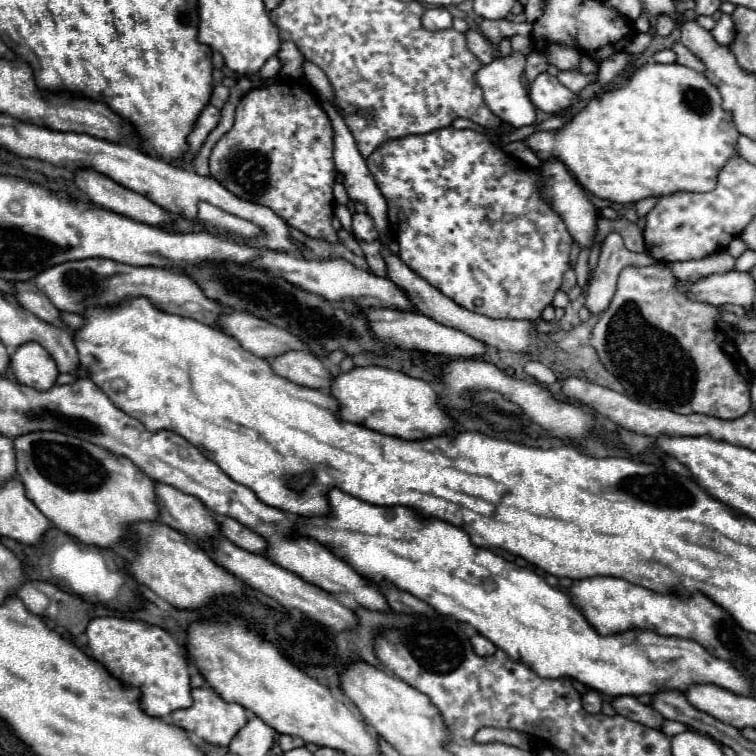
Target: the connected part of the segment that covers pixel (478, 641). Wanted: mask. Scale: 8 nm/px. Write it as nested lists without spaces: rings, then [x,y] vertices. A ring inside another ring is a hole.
[[[475,634],[473,638],[471,638],[471,644],[473,644],[473,650],[475,650],[475,654],[477,656],[489,656],[489,654],[495,654],[495,650],[497,650],[497,646],[491,642],[491,640],[487,640],[485,636],[481,636],[481,634]]]

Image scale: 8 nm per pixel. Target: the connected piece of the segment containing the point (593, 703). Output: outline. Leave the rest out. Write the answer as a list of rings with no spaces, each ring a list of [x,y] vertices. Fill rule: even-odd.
[[[591,690],[591,692],[587,692],[587,694],[583,696],[583,706],[585,706],[585,710],[587,710],[589,714],[599,714],[599,712],[601,712],[601,702],[603,702],[603,698],[601,698],[601,694],[595,692],[595,690]]]

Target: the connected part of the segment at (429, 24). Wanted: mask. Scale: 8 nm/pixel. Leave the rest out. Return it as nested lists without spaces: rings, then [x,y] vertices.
[[[429,8],[423,14],[423,26],[427,30],[445,30],[453,26],[453,16],[445,8]]]

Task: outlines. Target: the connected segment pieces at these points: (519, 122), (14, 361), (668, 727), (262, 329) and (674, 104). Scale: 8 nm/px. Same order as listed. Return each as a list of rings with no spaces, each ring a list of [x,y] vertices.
[[[513,36],[511,38],[511,46],[513,46],[513,54],[507,58],[497,58],[491,64],[485,64],[477,74],[475,80],[483,90],[483,100],[485,104],[491,108],[493,114],[497,114],[501,120],[505,120],[507,124],[511,124],[513,128],[521,128],[521,126],[529,126],[535,122],[535,106],[527,94],[527,88],[523,84],[523,56],[529,54],[531,50],[531,38],[527,36]]]
[[[37,342],[21,344],[11,356],[11,368],[21,384],[33,386],[35,390],[49,390],[59,374],[49,352]]]
[[[665,720],[665,724],[663,724],[663,732],[671,738],[671,736],[675,736],[675,734],[681,734],[681,732],[687,732],[689,730],[689,726],[687,724],[681,724],[681,722],[673,722],[673,720]]]
[[[233,312],[221,318],[221,328],[239,340],[239,344],[257,354],[259,358],[277,358],[277,354],[285,354],[289,350],[309,350],[301,338],[293,338],[289,330],[281,330],[279,326],[269,326],[263,318],[253,318],[253,314]]]
[[[649,62],[637,68],[623,86],[611,88],[599,98],[593,98],[561,130],[535,132],[525,138],[525,144],[531,146],[543,162],[551,156],[563,160],[563,164],[575,174],[577,182],[597,198],[617,204],[633,204],[649,196],[661,198],[675,192],[713,190],[717,186],[717,174],[725,162],[739,156],[737,140],[739,132],[735,128],[733,114],[721,108],[721,94],[705,74],[681,64]]]

